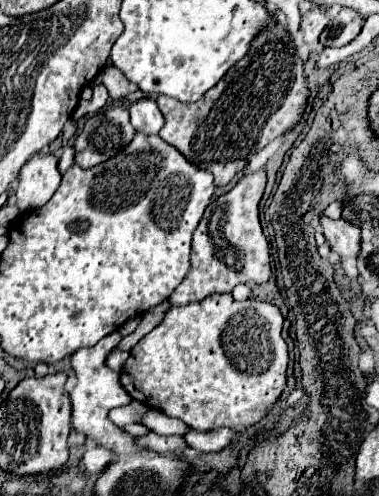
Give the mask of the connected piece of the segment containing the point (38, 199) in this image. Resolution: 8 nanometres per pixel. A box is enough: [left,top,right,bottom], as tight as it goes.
[16,154,62,210]

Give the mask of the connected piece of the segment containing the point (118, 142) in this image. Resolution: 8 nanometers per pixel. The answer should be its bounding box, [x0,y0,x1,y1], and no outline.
[74,106,136,168]

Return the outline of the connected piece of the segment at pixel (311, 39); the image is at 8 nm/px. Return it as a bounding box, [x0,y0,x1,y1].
[302,6,328,44]

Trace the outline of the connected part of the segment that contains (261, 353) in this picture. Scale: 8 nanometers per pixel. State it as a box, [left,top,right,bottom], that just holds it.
[120,294,288,430]

